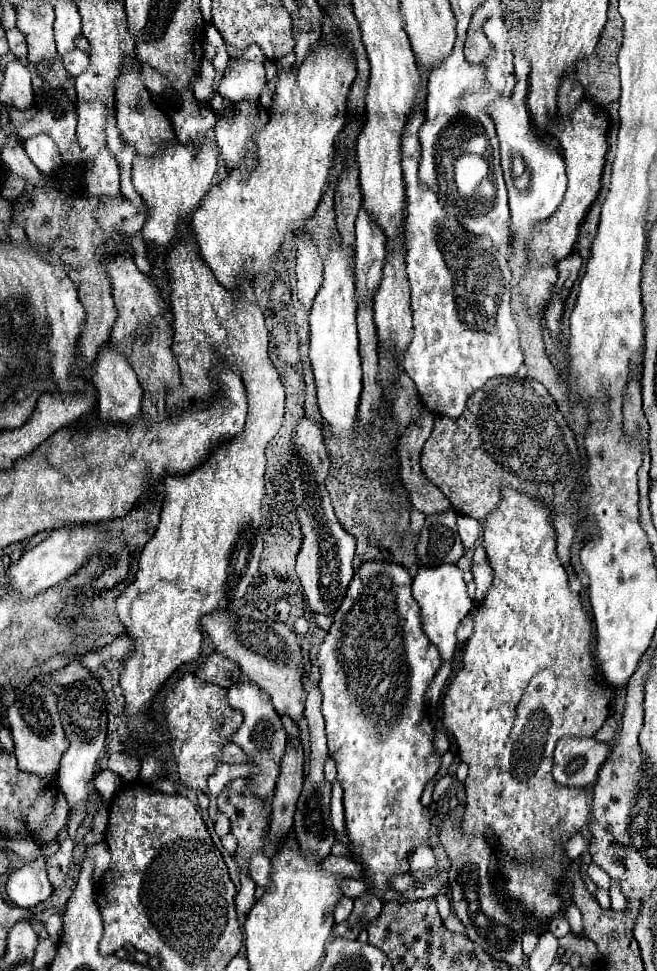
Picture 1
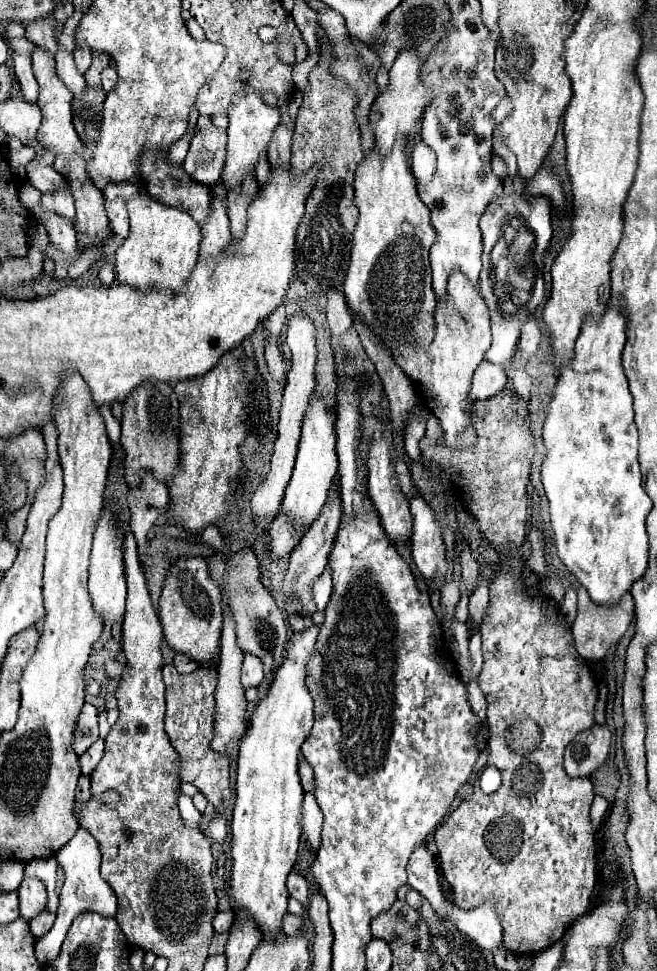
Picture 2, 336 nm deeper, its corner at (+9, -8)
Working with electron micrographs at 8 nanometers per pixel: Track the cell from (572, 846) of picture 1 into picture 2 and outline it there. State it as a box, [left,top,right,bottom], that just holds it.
[592,796,608,828]

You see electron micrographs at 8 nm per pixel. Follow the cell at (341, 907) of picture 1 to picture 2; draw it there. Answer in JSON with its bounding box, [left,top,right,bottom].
[286,868,308,908]

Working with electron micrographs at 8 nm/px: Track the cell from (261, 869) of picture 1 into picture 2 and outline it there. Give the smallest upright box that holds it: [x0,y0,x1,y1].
[282,914,304,936]

